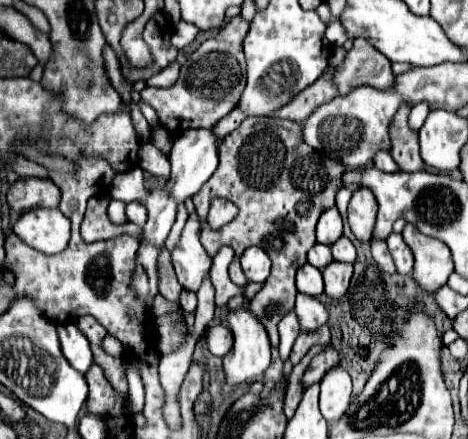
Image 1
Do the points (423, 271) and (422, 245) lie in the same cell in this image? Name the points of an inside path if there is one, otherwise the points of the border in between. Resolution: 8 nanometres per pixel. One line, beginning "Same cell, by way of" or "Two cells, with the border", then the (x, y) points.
Same cell, by way of (422, 258)

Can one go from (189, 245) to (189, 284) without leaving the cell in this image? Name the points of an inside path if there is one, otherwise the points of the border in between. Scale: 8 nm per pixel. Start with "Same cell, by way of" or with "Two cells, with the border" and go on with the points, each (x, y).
Same cell, by way of (193, 265)

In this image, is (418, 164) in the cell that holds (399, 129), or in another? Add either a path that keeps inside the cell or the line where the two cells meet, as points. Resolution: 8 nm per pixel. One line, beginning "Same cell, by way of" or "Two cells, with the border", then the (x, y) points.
Same cell, by way of (416, 159)

